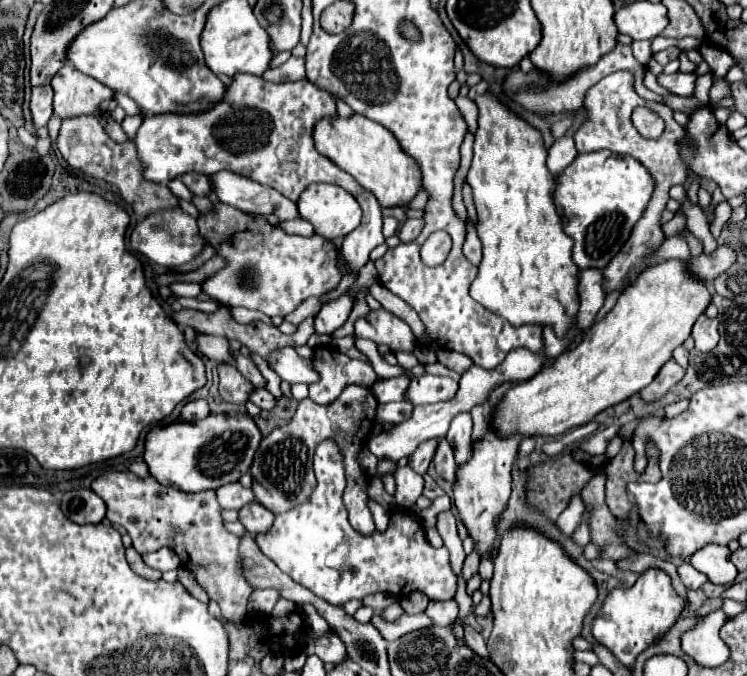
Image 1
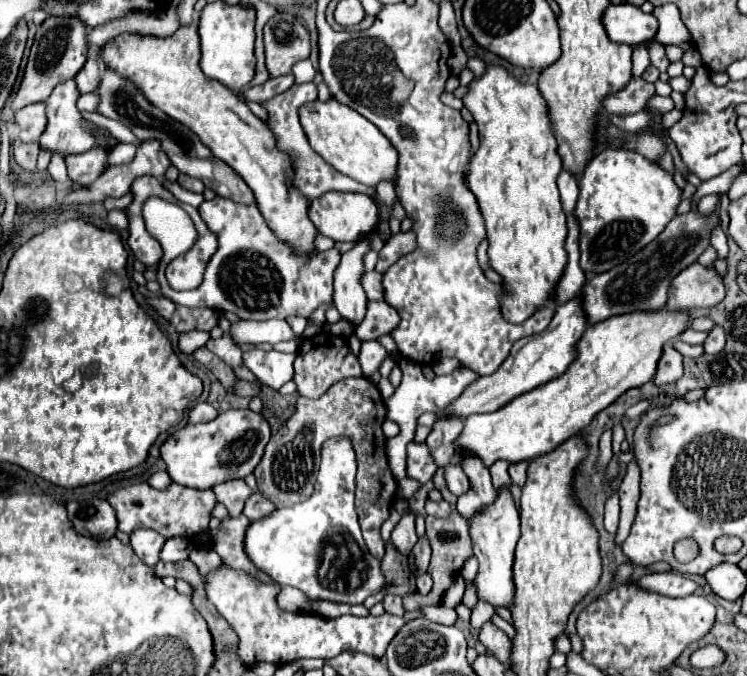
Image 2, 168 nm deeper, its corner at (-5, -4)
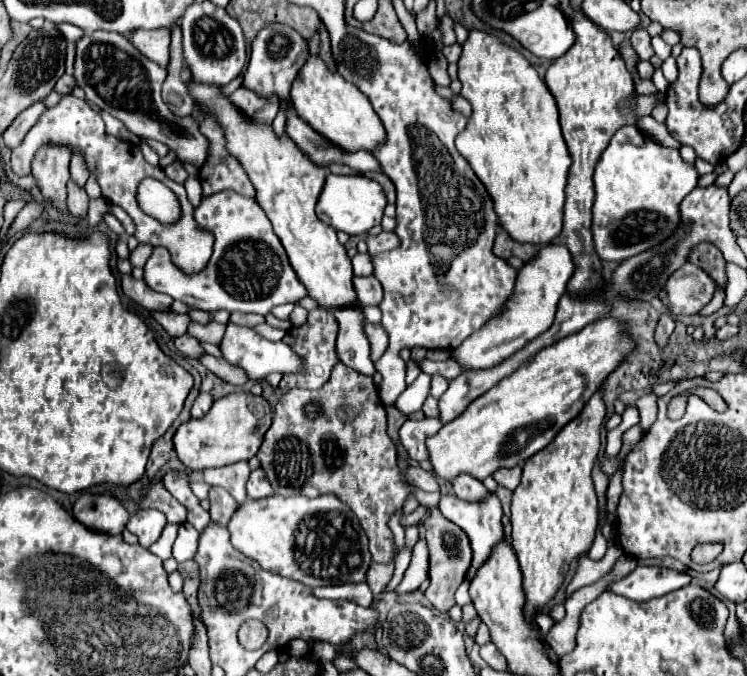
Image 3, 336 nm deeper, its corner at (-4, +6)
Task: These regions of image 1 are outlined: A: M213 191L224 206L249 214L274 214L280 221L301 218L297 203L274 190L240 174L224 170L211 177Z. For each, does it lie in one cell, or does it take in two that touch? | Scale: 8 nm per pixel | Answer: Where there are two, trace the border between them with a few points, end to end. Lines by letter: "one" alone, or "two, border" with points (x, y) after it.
A: one

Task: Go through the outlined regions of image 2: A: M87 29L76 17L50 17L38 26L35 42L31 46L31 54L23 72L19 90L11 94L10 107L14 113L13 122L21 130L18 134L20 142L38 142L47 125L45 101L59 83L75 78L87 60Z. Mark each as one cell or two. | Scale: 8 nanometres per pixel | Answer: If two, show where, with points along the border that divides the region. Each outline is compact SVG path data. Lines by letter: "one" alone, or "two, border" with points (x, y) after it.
A: two, border (43, 103), (41, 101), (30, 103), (13, 112)

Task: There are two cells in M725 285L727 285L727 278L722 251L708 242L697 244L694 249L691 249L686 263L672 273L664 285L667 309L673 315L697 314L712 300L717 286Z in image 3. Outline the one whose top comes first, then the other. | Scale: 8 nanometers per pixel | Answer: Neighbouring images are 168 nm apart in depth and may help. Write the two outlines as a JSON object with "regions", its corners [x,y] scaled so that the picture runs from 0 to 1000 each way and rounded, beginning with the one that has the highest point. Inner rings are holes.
{"regions":[[[[948,358],[933,361],[925,368],[920,386],[941,396],[961,425],[973,422],[971,380],[967,371]]],[[[918,386],[897,407],[888,432],[896,462],[901,466],[928,466],[949,450],[959,428],[956,413],[941,396]]]]}

